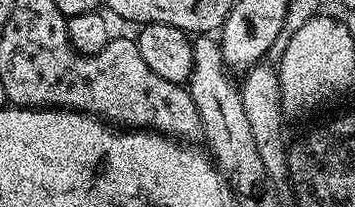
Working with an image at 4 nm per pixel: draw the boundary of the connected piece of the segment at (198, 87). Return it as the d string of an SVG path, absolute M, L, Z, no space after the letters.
M198 37L193 40L192 67L188 80L188 90L192 101L196 101L196 113L200 113L204 142L214 146L222 166L240 175L242 183L253 185L258 179L266 179L264 164L256 153L252 141L252 129L248 126L248 116L244 114L242 98L230 78L226 62L222 60L222 48L213 38Z

